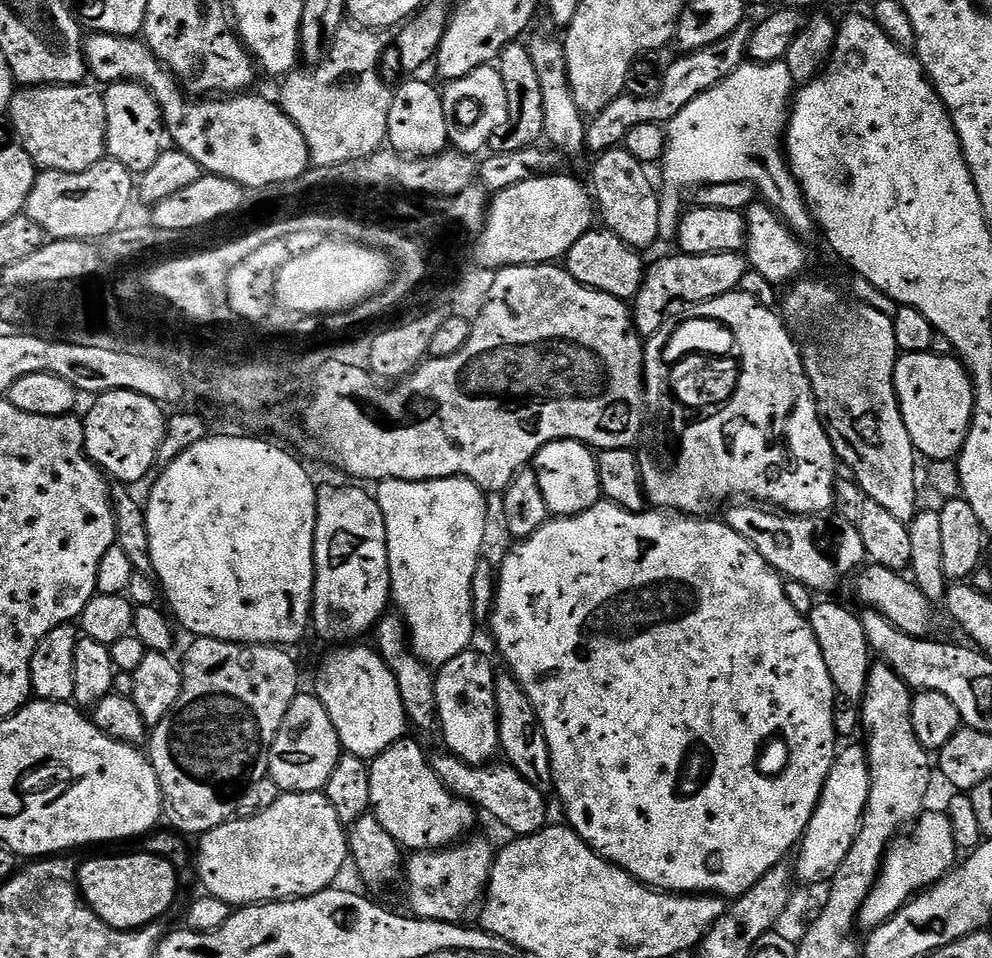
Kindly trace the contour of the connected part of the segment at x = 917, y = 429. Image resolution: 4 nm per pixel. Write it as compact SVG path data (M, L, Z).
M931 350L905 352L896 364L893 384L915 451L929 461L955 461L972 429L974 393L964 365L955 355L939 356Z

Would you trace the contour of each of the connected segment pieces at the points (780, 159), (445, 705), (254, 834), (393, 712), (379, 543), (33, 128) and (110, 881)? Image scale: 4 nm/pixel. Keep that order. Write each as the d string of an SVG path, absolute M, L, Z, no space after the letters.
M745 62L734 74L727 76L718 86L698 94L682 114L668 121L667 140L664 144L662 165L664 180L672 188L695 189L705 184L725 184L742 182L756 186L763 201L780 216L792 232L799 236L815 231L815 220L808 209L800 184L794 180L786 163L786 152L782 145L786 140L786 129L790 115L790 105L794 99L794 85L790 70L783 62L755 63Z
M469 650L450 658L450 662L439 665L434 676L436 690L436 714L438 729L444 735L443 747L451 755L457 756L462 762L473 766L484 766L497 759L501 751L499 742L499 722L496 720L495 684L497 671L492 670L492 664L477 650Z
M323 791L283 793L278 798L278 802L274 802L274 806L262 810L262 814L228 820L222 826L205 832L203 836L199 837L197 844L200 845L194 848L194 871L199 883L201 885L204 883L203 891L207 893L207 895L218 898L222 902L233 906L251 906L253 904L267 904L269 902L279 902L282 900L300 900L303 896L313 896L319 892L325 892L327 888L333 887L333 885L339 881L336 879L339 878L340 871L344 868L344 863L347 865L350 860L346 826L338 818L334 806L330 806L327 795L325 795Z
M348 644L328 653L316 674L314 694L327 708L341 749L347 754L371 761L407 733L407 712L396 676L373 647Z
M323 488L316 494L316 533L314 534L314 562L316 563L316 581L312 591L312 615L310 628L324 640L334 642L359 641L363 632L371 633L382 617L389 611L392 583L390 582L390 566L388 565L388 543L386 542L386 522L382 518L382 510L378 506L375 495L371 491L363 492L360 488Z
M88 86L21 87L12 97L7 115L12 116L19 143L30 154L37 169L49 172L85 172L98 161L105 159L106 106L99 91L91 92Z
M143 850L133 856L100 856L78 868L78 887L85 904L111 928L135 930L163 921L178 893L178 877L168 860Z

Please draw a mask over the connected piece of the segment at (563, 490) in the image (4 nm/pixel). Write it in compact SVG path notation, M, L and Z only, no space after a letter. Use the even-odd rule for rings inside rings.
M555 440L536 452L534 469L538 486L544 494L545 506L553 517L576 516L601 503L602 493L596 466L597 453L576 440Z

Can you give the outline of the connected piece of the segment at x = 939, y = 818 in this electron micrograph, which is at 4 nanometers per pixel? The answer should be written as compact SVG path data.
M925 811L911 832L912 836L905 835L889 847L884 863L880 865L876 885L870 890L866 902L860 908L858 924L861 929L864 927L864 930L871 930L879 924L885 924L913 896L921 890L931 888L933 884L944 879L951 869L957 867L958 849L952 837L950 822L943 811Z

